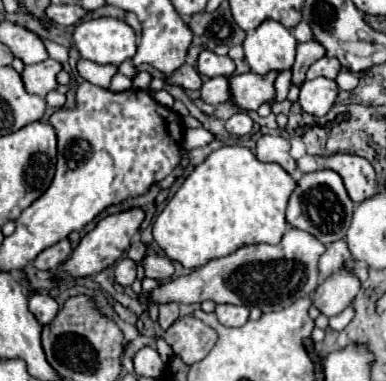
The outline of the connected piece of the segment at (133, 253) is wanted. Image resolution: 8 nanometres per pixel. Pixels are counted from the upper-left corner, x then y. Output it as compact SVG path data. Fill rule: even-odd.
M134 240L126 256L128 256L130 260L134 260L134 262L142 262L144 256L146 256L146 246L144 246L140 240Z

